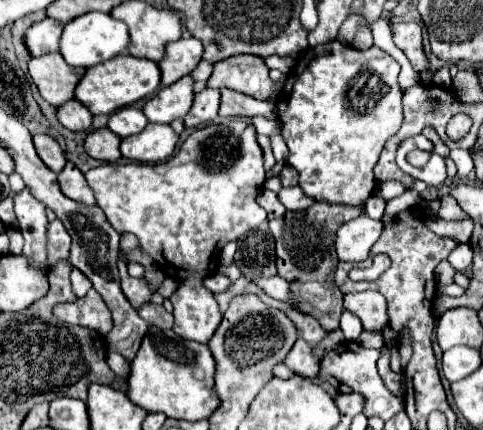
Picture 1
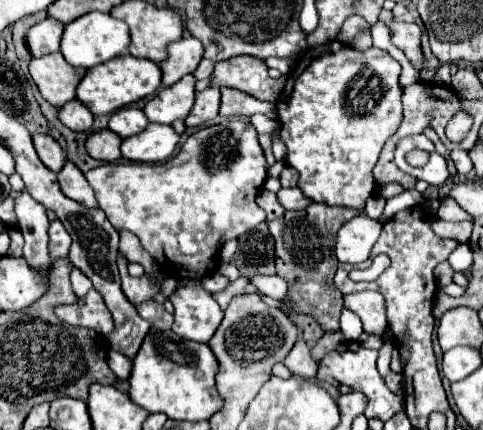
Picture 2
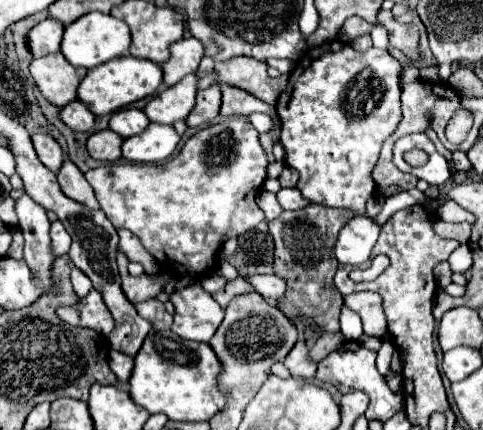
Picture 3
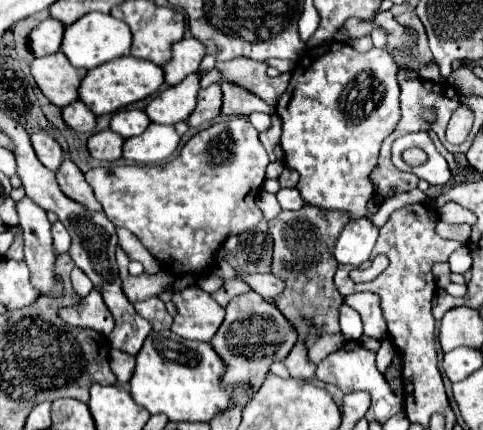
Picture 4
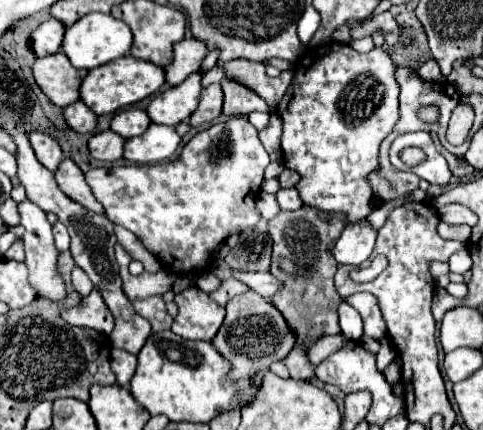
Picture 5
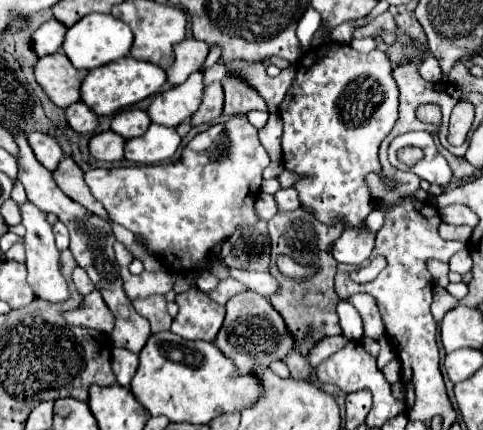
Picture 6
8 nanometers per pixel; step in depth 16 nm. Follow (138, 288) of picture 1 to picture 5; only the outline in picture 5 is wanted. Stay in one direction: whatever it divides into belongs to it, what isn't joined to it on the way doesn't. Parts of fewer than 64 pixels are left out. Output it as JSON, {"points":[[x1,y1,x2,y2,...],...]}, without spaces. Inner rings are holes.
{"points":[[116,244,116,262,119,266,120,277,124,282,124,292,130,302,144,300,146,296,154,296,154,294,164,294,170,290,170,284,174,284,174,280,176,280,176,274,170,274,164,268,156,274,144,272,142,276,132,276,128,272,130,256,124,252,124,248,120,244]]}

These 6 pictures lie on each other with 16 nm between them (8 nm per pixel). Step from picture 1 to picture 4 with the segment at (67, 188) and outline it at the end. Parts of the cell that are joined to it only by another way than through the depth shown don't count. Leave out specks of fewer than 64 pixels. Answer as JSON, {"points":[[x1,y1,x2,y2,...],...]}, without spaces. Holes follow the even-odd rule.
{"points":[[66,158,64,164,60,166,60,170,56,172,56,180,68,198,84,204,88,210,102,210,98,200,92,194,92,188,88,186,84,174,70,158]]}

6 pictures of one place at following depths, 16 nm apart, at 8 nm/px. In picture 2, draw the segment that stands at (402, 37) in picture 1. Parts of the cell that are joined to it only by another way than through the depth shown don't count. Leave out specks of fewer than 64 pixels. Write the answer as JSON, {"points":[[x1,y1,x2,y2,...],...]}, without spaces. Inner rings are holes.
{"points":[[382,10,380,20,384,20,392,32,392,42,408,56,412,66,416,70,426,68,426,60,420,46,420,26,418,24,406,24,406,22,394,22,392,14,388,10]]}

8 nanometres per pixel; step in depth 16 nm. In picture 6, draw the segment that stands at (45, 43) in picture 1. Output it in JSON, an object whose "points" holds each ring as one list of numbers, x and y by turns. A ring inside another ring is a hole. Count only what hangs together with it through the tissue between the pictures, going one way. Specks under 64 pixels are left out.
{"points":[[48,20,44,22,34,34,32,34,32,48,34,52,42,58,46,54,56,54,64,42,64,32,66,26,58,20]]}

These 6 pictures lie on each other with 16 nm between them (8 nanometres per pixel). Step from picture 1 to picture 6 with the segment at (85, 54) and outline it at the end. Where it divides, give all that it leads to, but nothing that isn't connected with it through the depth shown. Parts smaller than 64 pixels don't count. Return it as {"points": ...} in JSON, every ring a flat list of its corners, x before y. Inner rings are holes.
{"points":[[92,12,88,16,84,16,82,20,78,20,74,26,68,28,62,50,68,56,68,60,76,66,76,68,98,68,102,64,108,64,112,60,118,60,122,56,130,54,130,46,132,46,132,30,128,24,124,24,122,20,114,18,112,14,100,14,100,12]]}

